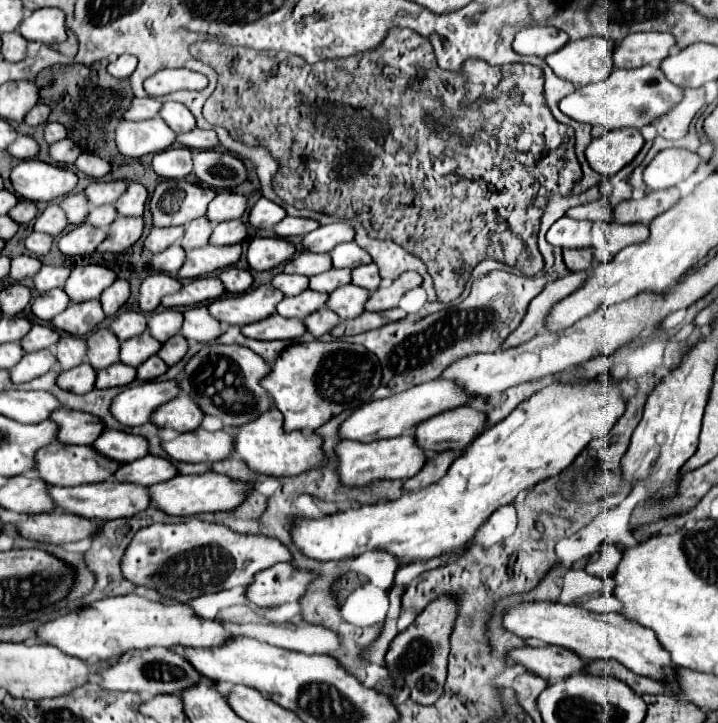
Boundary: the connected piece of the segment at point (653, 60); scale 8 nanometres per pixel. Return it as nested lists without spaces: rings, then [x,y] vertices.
[[[632,33],[616,47],[614,65],[618,69],[638,69],[644,65],[660,67],[674,45],[672,33]]]

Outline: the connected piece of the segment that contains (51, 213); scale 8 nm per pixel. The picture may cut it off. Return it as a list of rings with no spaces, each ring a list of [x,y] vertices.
[[[50,203],[50,205],[46,207],[46,211],[42,211],[42,213],[36,217],[34,231],[48,233],[48,235],[56,237],[56,235],[60,235],[66,227],[68,227],[66,213],[60,209],[58,203]]]

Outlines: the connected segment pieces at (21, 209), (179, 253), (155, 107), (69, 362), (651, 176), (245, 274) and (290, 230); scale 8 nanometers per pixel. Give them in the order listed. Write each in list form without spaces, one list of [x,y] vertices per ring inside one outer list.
[[[20,201],[12,211],[10,211],[10,217],[16,221],[16,223],[28,223],[36,217],[38,213],[38,207],[32,203],[32,201]]]
[[[172,245],[166,251],[154,255],[152,267],[156,271],[164,271],[164,273],[176,277],[176,273],[180,271],[180,265],[184,265],[184,257],[186,257],[186,251],[180,245]]]
[[[152,97],[134,99],[134,101],[132,101],[132,107],[124,113],[124,119],[130,119],[130,121],[154,119],[154,117],[158,117],[158,113],[160,113],[160,105],[162,105],[162,101],[160,101],[160,99],[152,99]]]
[[[62,335],[58,345],[56,345],[56,359],[60,361],[62,369],[68,371],[80,363],[86,361],[86,353],[88,353],[88,345],[84,339],[74,337],[74,335]]]
[[[664,149],[644,169],[645,195],[652,191],[676,187],[680,198],[694,190],[690,175],[698,169],[702,157],[688,149]]]
[[[228,267],[220,273],[220,279],[222,283],[226,285],[228,293],[244,293],[250,289],[252,285],[252,275],[250,271],[244,271],[244,269],[236,269],[236,267]]]
[[[286,217],[276,227],[274,233],[278,237],[292,237],[292,235],[306,235],[314,229],[318,229],[320,223],[314,219],[300,219],[300,217]]]

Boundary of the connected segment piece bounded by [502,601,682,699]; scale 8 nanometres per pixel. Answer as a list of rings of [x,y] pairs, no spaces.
[[[542,601],[542,603],[528,603],[526,607],[520,605],[508,609],[502,625],[524,639],[536,639],[548,645],[566,647],[578,653],[586,661],[594,661],[594,659],[618,661],[630,671],[634,671],[636,675],[644,675],[652,681],[668,685],[672,689],[672,697],[682,699],[678,685],[678,667],[668,657],[668,651],[660,645],[660,641],[656,641],[652,629],[644,629],[640,623],[628,621],[618,613],[598,613],[598,611],[586,611],[584,607],[578,605]]]

